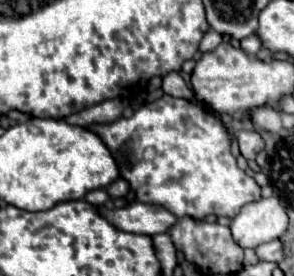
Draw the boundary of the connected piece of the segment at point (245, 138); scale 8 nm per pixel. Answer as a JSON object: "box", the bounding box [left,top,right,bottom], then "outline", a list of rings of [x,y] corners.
{"box":[237,131,263,161],"outline":[[[241,131],[237,135],[237,141],[239,141],[239,149],[241,149],[241,155],[251,161],[257,157],[257,153],[263,149],[263,139],[257,131]]]}

